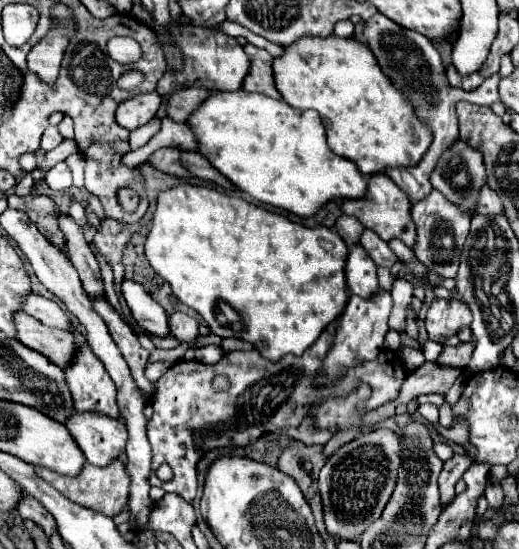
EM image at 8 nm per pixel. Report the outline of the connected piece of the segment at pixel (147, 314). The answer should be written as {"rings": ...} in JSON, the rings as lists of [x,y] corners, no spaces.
{"rings":[[[123,280],[121,294],[141,330],[149,332],[151,336],[169,336],[165,310],[151,298],[151,294],[139,282]]]}

